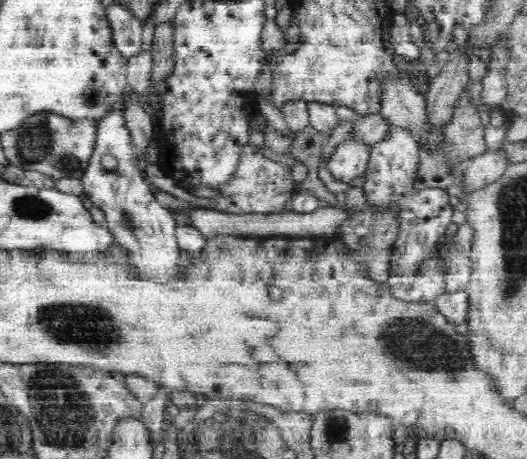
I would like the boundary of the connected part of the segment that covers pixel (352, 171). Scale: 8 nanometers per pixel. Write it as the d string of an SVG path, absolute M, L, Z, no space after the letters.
M351 135L350 139L338 144L329 157L328 171L334 179L342 183L350 183L366 171L372 144L365 143L358 136Z

